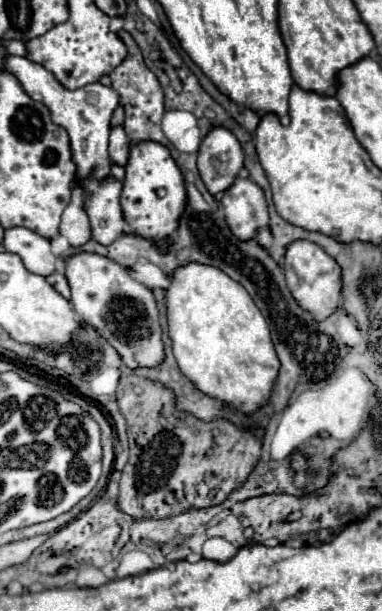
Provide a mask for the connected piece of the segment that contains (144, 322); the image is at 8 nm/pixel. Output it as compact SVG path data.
M80 253L66 259L66 279L74 291L70 299L74 311L116 349L126 367L158 367L166 359L156 299L146 285L130 277L126 267L96 253Z

